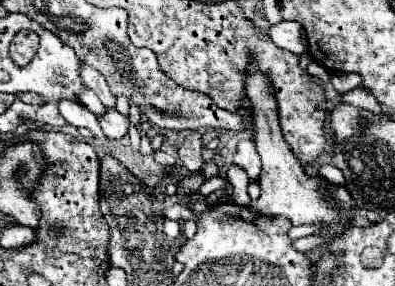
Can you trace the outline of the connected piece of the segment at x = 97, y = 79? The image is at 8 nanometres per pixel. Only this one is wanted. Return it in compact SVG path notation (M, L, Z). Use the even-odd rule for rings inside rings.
M84 65L84 69L82 69L82 77L84 77L84 83L98 95L98 99L100 99L106 107L110 107L110 109L116 107L116 97L112 97L112 91L108 89L104 77L102 77L96 69Z

